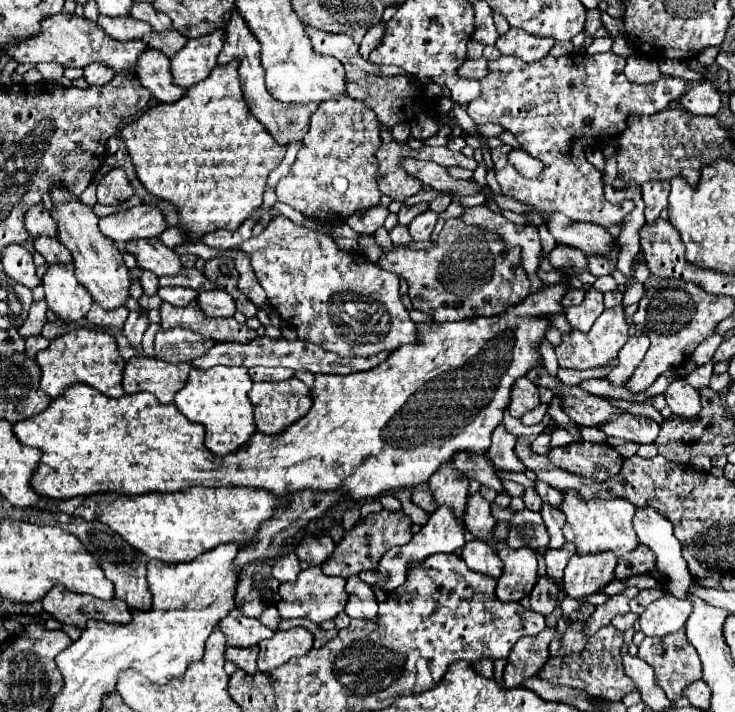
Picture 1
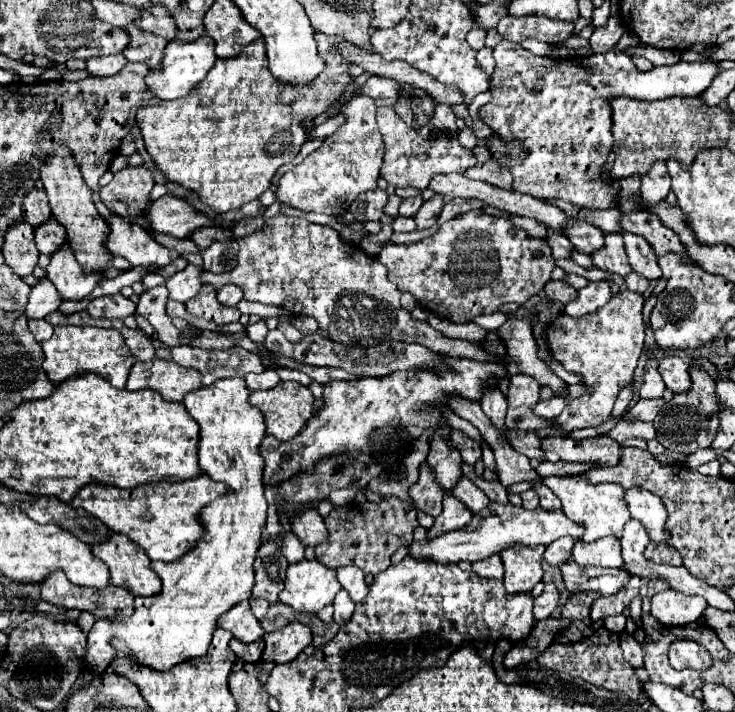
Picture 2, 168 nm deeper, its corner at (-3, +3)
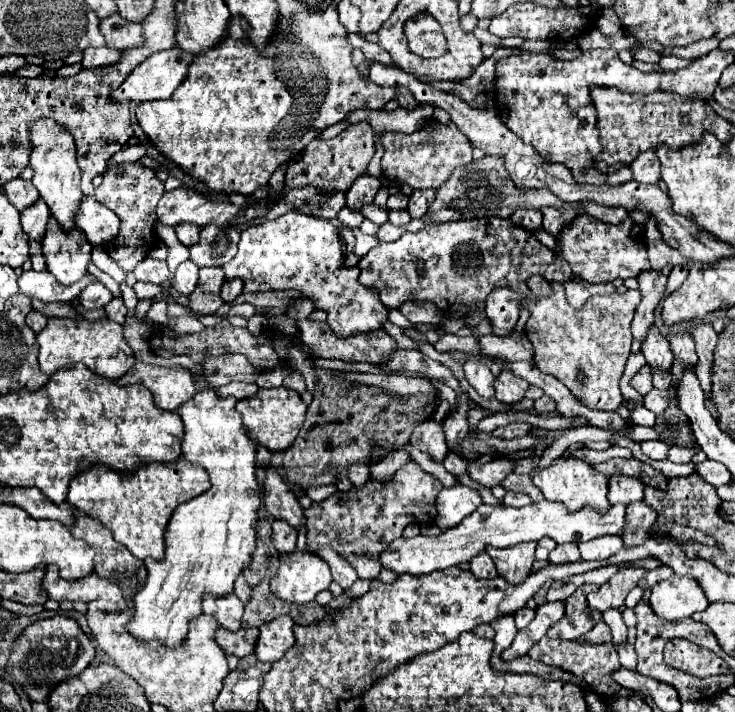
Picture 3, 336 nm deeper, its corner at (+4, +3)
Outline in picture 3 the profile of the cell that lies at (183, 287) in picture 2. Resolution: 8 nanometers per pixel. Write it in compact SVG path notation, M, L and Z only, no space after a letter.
M186 260L184 264L180 264L176 268L176 274L174 274L174 282L172 282L172 288L182 294L182 296L188 296L194 292L198 284L198 268L196 264L192 264L192 260Z

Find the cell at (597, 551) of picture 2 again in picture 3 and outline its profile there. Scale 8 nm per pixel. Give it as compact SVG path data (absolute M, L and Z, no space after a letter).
M600 536L596 540L578 544L578 548L580 548L582 560L586 560L586 562L608 560L622 548L622 540L620 540L620 536Z

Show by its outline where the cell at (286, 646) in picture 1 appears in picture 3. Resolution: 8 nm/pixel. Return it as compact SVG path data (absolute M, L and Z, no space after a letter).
M278 616L272 622L260 626L260 638L256 642L256 656L262 662L276 662L288 648L294 646L294 620L290 616Z

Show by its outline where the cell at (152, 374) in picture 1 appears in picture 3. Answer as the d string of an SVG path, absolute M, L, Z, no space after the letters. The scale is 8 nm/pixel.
M136 362L126 372L126 376L118 380L118 384L146 386L152 392L154 402L164 410L176 410L184 400L190 400L196 394L194 376L188 368L182 368L182 366L164 368L164 366Z

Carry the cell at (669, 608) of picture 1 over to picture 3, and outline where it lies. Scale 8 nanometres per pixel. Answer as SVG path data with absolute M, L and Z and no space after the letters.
M672 574L668 580L658 582L652 588L650 606L656 616L664 620L684 620L694 612L702 612L708 608L708 600L704 590L690 576Z

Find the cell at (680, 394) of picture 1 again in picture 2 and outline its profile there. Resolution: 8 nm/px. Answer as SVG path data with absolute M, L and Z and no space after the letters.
M665 354L659 362L659 374L663 376L663 382L667 388L677 392L687 392L691 388L689 380L689 366L687 362L677 354Z

